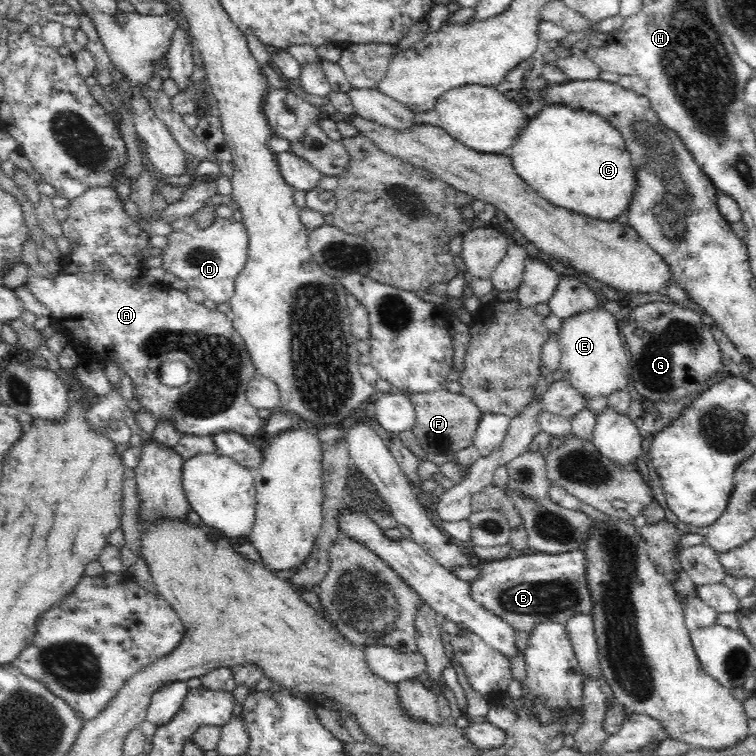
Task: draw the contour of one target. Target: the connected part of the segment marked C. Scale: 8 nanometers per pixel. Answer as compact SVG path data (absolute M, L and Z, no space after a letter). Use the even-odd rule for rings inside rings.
M546 104L534 118L527 121L506 155L510 157L516 174L550 205L606 222L616 222L631 206L636 182L625 140L610 122L589 110Z

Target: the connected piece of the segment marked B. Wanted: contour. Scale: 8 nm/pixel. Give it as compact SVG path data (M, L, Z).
M576 550L570 553L563 554L545 554L545 553L533 553L529 552L525 555L518 555L516 557L506 557L505 559L494 559L493 561L482 561L480 566L476 566L476 569L480 569L480 576L476 580L470 580L470 597L474 601L478 602L478 605L482 605L482 608L492 611L496 616L505 620L515 631L523 630L530 635L530 632L534 630L534 626L538 622L561 622L565 624L567 620L570 620L572 616L576 614L590 614L592 615L592 599L590 598L590 589L588 589L588 579L586 579L586 564L588 564L588 557L583 550Z

